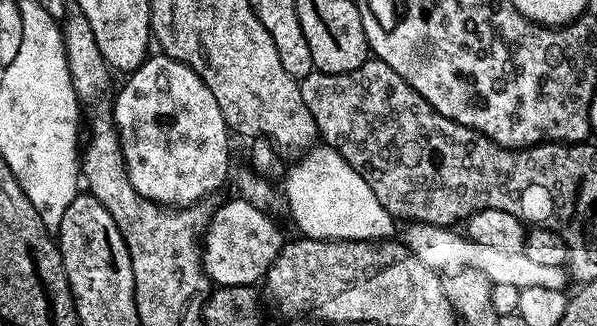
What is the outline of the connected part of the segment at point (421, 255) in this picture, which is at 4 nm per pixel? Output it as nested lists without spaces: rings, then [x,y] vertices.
[[[413,222],[406,228],[409,229],[406,230],[405,236],[403,235],[403,243],[410,248],[421,262],[427,262],[427,266],[431,266],[436,272],[442,274],[452,274],[462,268],[474,268],[483,274],[487,274],[487,278],[492,281],[493,284],[515,286],[519,289],[526,288],[527,286],[544,286],[547,290],[559,290],[560,292],[566,291],[567,286],[565,283],[570,283],[571,280],[571,277],[565,268],[536,264],[532,258],[527,258],[527,254],[523,250],[512,252],[511,250],[499,250],[492,246],[479,246],[479,242],[470,240],[468,236],[449,226]]]

